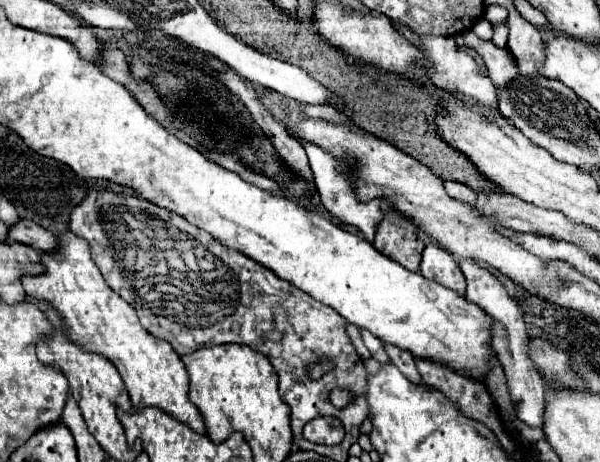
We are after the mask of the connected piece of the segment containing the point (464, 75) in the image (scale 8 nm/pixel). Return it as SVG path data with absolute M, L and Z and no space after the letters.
M423 35L419 37L421 45L425 47L425 59L431 63L429 75L433 79L433 83L441 89L447 89L451 93L461 93L465 97L471 97L475 101L479 101L481 105L489 105L489 107L497 107L497 89L491 83L491 79L487 75L479 73L479 65L475 63L475 59L471 59L467 53L459 51L457 43L453 37L443 37L443 35Z

